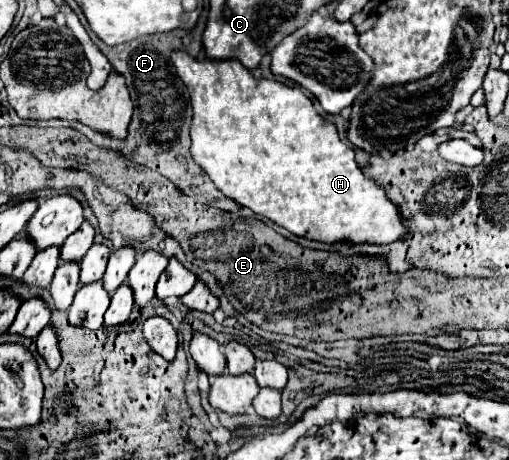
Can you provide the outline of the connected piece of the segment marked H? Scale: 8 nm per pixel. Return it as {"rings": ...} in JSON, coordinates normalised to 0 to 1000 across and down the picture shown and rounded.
{"rings":[[[342,111],[338,133],[373,198],[381,237],[373,276],[377,341],[448,433],[538,480],[582,515],[629,528],[688,524],[762,533],[802,511],[782,446],[758,428],[747,402],[715,385],[695,350],[695,328],[668,307],[660,276],[621,246],[613,220],[589,189],[503,172],[472,133],[389,133],[361,111]]]}

